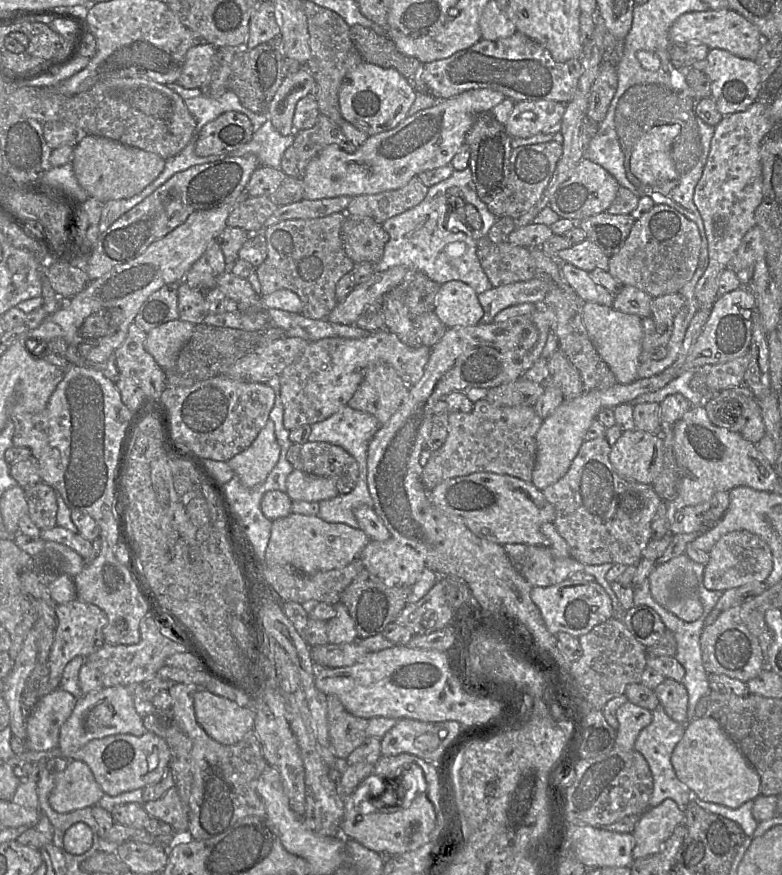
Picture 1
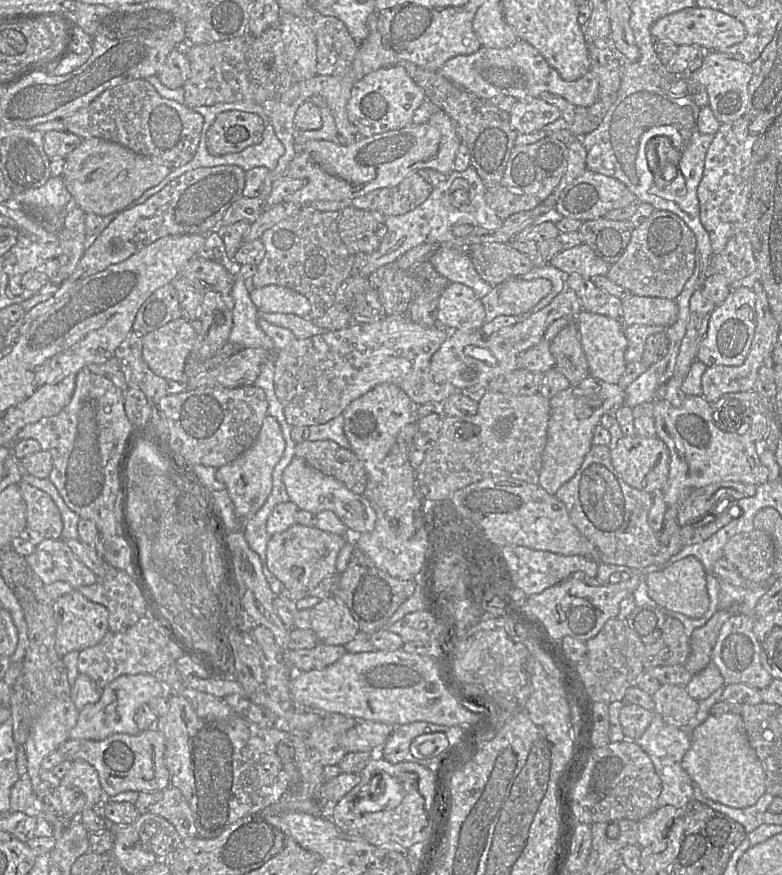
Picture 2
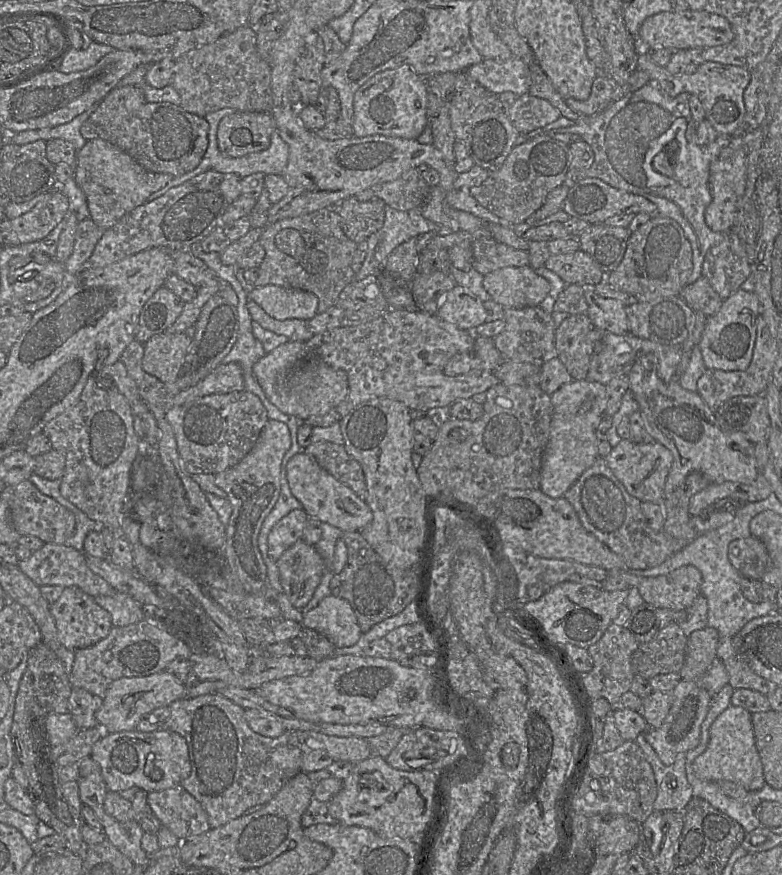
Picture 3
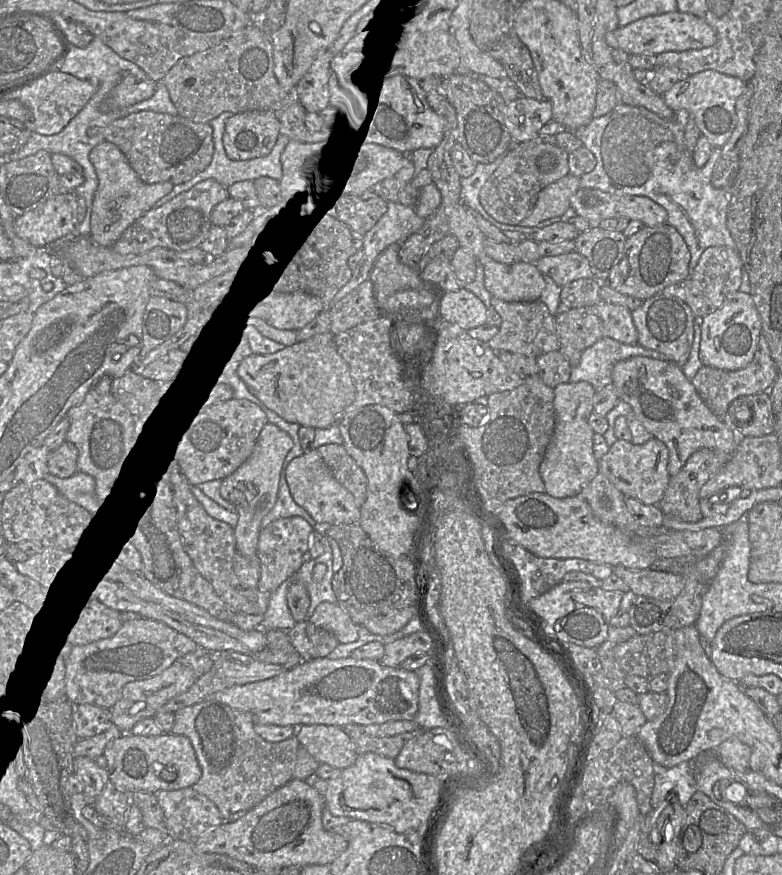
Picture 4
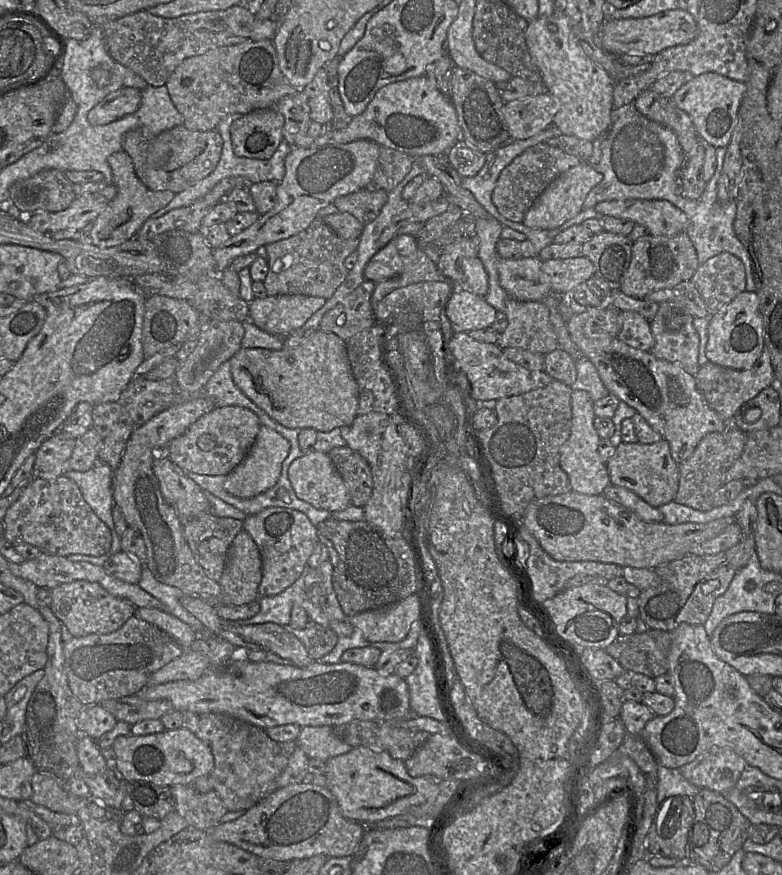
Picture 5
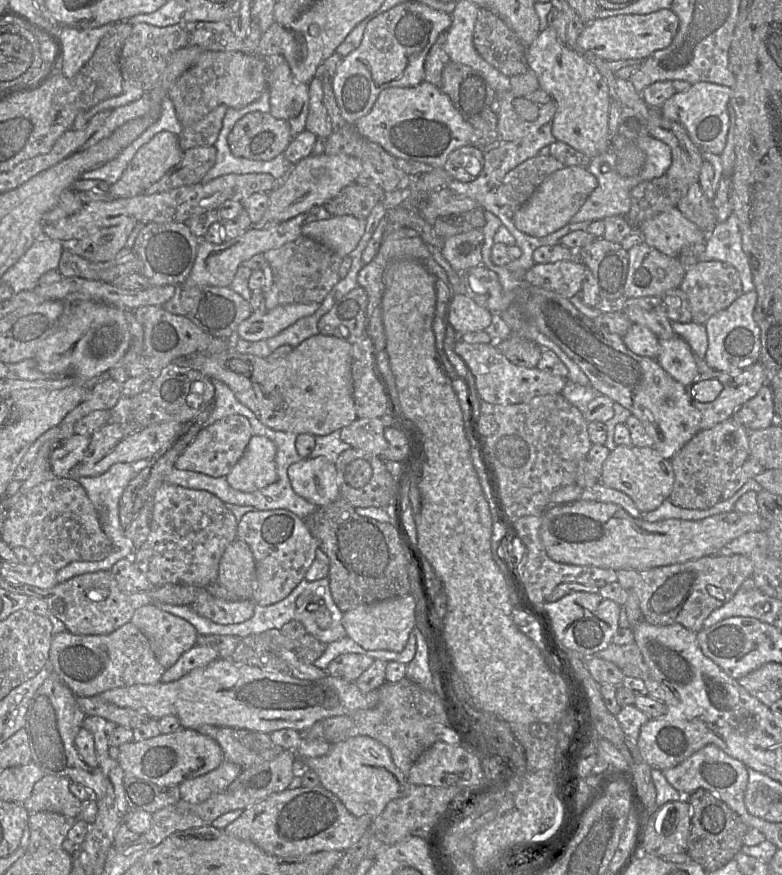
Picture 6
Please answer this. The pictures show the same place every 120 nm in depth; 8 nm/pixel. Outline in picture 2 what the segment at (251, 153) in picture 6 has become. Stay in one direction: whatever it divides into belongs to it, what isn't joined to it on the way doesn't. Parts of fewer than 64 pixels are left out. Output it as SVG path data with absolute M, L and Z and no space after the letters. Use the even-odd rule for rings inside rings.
M238 110L222 112L207 131L207 150L214 156L238 153L259 144L264 129L265 123L257 114Z

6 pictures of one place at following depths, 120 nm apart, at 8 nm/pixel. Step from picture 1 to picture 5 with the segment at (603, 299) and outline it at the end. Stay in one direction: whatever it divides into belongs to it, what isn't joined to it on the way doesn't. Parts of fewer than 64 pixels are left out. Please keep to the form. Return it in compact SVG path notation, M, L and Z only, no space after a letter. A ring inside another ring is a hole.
M620 311L619 315L622 327L617 335L618 340L632 348L651 351L654 346L654 338L649 321L634 311Z

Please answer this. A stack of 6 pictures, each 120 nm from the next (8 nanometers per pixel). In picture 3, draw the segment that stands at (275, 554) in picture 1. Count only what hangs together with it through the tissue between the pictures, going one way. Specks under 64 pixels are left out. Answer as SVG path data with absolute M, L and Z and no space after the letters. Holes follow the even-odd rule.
M301 538L281 555L276 565L284 593L295 608L302 609L312 599L325 573L326 563L324 559L314 546L308 545Z

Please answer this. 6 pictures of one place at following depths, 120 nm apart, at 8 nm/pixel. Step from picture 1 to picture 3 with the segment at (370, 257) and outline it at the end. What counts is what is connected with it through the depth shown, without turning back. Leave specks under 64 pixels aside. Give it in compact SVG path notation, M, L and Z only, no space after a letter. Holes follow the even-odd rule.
M353 196L338 204L338 214L344 234L358 245L363 245L370 235L382 228L386 204L382 199L363 202Z

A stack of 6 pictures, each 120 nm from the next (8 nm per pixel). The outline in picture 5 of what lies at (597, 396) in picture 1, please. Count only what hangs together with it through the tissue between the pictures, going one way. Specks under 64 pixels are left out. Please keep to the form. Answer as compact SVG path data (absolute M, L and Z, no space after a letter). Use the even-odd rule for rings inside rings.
M583 390L571 392L571 429L568 440L560 448L560 467L566 473L572 492L583 495L602 495L610 485L606 463L603 463L598 453L601 440L594 428L594 409L590 395Z

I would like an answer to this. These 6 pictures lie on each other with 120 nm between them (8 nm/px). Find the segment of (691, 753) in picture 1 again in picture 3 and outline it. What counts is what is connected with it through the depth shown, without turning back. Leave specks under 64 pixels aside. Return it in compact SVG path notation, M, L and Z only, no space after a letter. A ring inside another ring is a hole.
M739 706L727 707L712 723L707 748L695 758L692 769L701 780L727 780L742 785L747 791L760 790L766 781L755 742L751 713Z

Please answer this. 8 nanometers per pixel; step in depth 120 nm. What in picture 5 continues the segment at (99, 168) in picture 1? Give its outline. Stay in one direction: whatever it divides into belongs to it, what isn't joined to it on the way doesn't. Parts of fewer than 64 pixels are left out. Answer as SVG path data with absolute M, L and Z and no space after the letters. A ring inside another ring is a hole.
M123 150L111 154L107 161L117 189L116 196L107 203L94 222L82 231L87 240L98 248L118 246L136 236L143 223L175 196L172 191L152 191L145 187L135 173L131 157Z

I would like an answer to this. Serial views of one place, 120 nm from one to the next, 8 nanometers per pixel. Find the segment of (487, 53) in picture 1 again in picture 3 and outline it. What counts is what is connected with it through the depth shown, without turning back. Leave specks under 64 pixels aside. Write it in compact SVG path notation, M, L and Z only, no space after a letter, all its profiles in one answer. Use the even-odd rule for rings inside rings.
M518 57L506 61L483 59L465 73L495 94L511 91L517 96L527 94L530 86L528 65ZM598 74L593 82L587 100L566 99L567 105L581 116L591 116L603 112L613 103L615 84L605 75Z

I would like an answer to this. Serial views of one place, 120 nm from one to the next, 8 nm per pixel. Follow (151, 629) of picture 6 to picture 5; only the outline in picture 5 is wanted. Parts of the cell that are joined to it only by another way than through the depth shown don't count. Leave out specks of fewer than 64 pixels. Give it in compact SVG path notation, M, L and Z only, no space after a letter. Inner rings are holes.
M136 608L134 616L168 633L184 650L190 649L192 643L199 636L199 633L195 632L190 626L161 609Z

